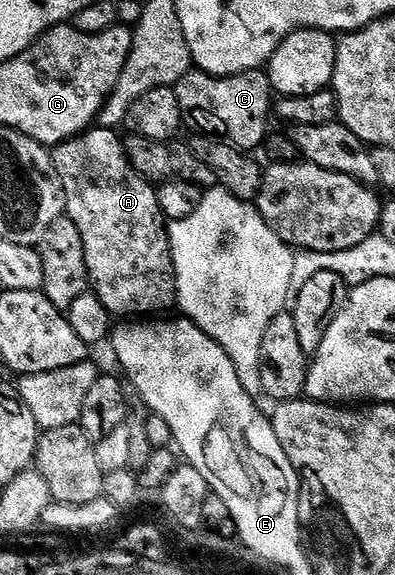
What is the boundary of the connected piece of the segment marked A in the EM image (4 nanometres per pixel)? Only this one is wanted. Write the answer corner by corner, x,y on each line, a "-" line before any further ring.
89,128
83,134
74,136
70,140
61,142
59,146
51,151
52,163
56,169
56,174
60,177
60,183
64,189
64,201
66,203
66,217
74,220
78,232
82,235
82,244
86,252
86,268
88,269
88,281
90,283
91,293
98,296
98,300
102,300
102,304
106,304
106,308
114,316
120,314
124,320
136,320
139,314
148,314
144,316
160,316
163,310
168,310
177,305
176,300
176,273
174,272
174,264
172,263
172,249
168,243
168,227
162,208
158,204
158,196
156,195
157,187
149,182
147,178
143,178
139,172
133,168
128,159
128,154
124,151
125,139
119,138
116,130
106,130
103,128

